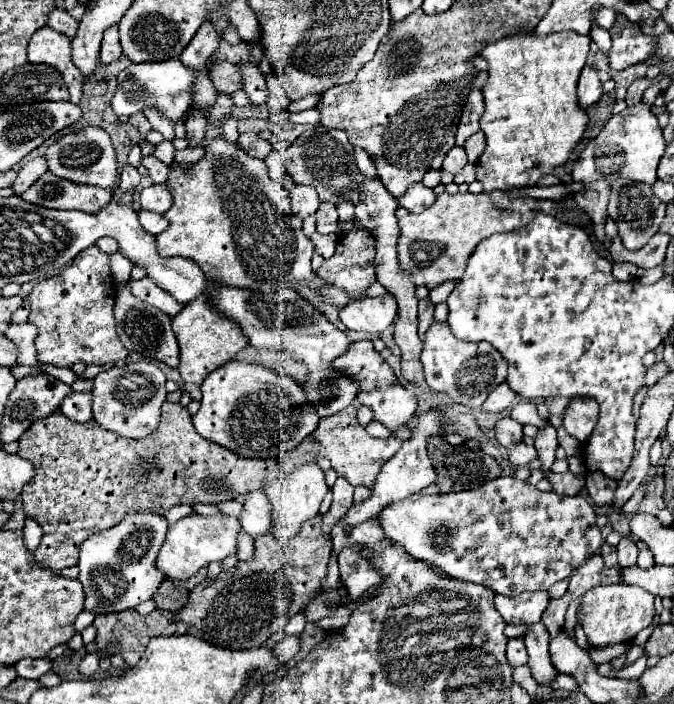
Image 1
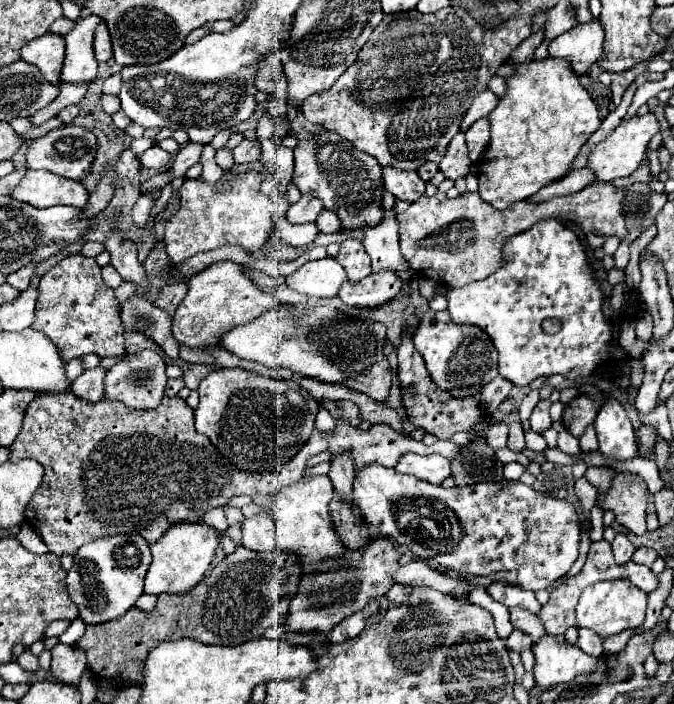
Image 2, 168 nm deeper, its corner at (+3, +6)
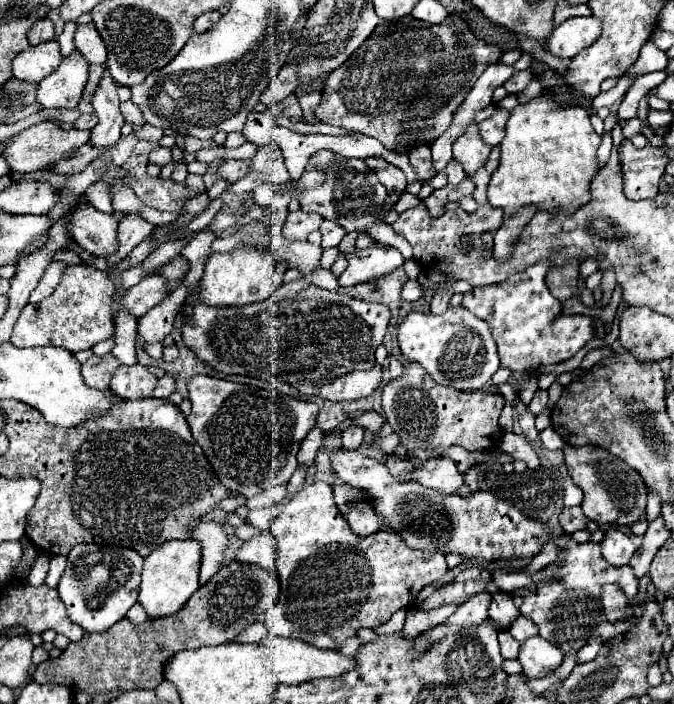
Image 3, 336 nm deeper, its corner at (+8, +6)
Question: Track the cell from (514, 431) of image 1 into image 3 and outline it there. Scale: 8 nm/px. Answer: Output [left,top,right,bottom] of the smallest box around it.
[499,432,539,469]

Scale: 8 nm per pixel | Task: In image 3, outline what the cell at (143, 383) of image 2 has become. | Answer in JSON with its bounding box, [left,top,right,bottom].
[109,364,157,400]

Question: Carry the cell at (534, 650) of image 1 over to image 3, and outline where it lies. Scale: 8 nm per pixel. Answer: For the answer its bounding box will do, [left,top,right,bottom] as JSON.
[489,592,521,624]

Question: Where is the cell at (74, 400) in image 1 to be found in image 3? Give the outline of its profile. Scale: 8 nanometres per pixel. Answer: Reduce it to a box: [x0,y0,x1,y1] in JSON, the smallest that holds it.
[81,354,119,390]

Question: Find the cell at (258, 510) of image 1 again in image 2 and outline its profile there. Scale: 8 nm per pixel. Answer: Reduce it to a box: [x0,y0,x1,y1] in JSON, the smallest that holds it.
[242,514,276,552]

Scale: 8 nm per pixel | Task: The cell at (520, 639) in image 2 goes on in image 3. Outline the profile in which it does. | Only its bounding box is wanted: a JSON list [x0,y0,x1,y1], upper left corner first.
[509,616,537,644]

